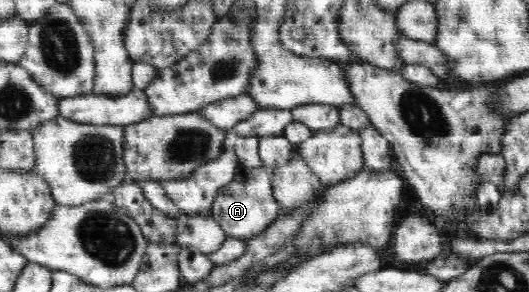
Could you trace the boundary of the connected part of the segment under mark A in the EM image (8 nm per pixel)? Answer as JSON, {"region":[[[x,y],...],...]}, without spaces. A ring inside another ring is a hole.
{"region":[[[265,166],[259,168],[241,167],[235,178],[216,193],[208,213],[217,221],[228,237],[249,240],[262,233],[270,224],[275,222],[275,216],[282,208],[275,200],[272,191],[272,172]]]}

